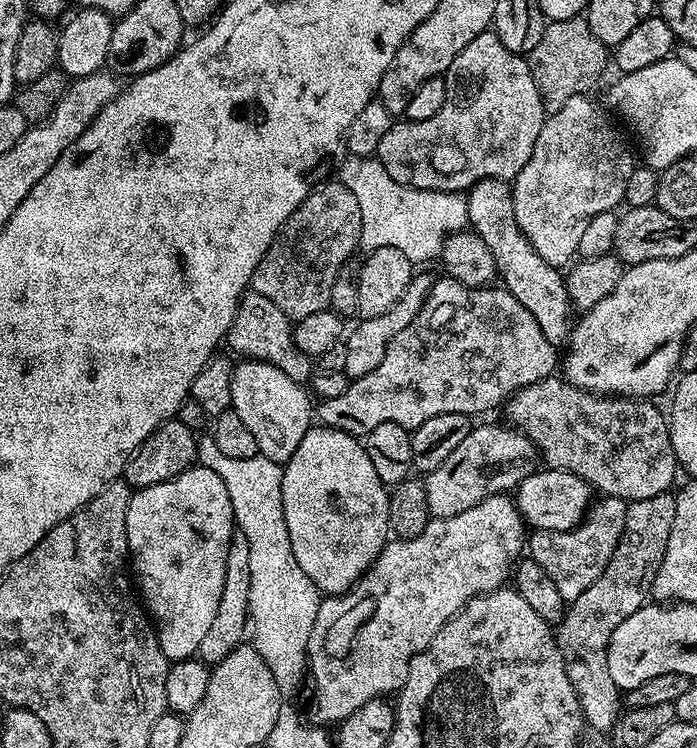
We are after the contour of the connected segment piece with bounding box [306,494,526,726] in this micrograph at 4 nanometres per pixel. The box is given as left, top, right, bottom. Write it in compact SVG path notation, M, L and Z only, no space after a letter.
M501 494L491 496L478 506L470 506L470 510L462 510L462 514L454 514L450 518L432 518L429 519L427 526L422 530L422 534L409 540L392 538L384 545L384 549L378 554L367 572L357 580L356 585L349 588L347 592L341 592L339 596L325 595L318 606L318 618L314 618L314 630L308 632L308 667L307 675L312 676L312 684L316 689L312 692L312 704L316 709L313 710L312 716L317 725L331 726L339 725L341 720L345 720L358 706L366 706L371 700L391 697L399 693L401 686L406 682L410 662L414 654L426 650L430 642L434 642L434 634L450 622L462 609L471 602L475 596L484 596L487 592L493 592L496 588L503 588L509 583L514 569L521 559L522 553L526 548L526 525L524 519L520 517L520 511L516 509L515 499L511 495Z

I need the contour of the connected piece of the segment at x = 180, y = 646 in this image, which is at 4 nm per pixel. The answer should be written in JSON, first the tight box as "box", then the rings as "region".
{"box":[126,466,233,662],"region":[[[193,466],[166,482],[158,482],[158,486],[133,491],[126,510],[130,568],[138,581],[138,596],[155,627],[162,654],[170,662],[193,659],[200,651],[202,637],[206,635],[214,614],[218,614],[222,582],[226,578],[226,554],[232,544],[233,531],[230,494],[226,482],[222,482],[214,470]]]}

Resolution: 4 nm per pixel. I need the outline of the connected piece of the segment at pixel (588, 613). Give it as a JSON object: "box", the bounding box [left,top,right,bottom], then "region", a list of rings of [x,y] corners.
{"box":[554,491,675,732],"region":[[[671,491],[654,494],[654,498],[642,498],[629,503],[626,510],[626,526],[610,562],[606,562],[606,570],[583,594],[567,605],[564,620],[555,629],[554,635],[562,650],[562,658],[566,662],[566,674],[578,694],[580,709],[584,714],[585,725],[596,732],[608,732],[617,727],[622,715],[622,689],[610,678],[608,669],[608,643],[626,618],[649,603],[654,574],[658,574],[658,566],[662,566],[662,558],[666,554],[666,542],[670,542],[670,525],[674,522],[675,495]]]}

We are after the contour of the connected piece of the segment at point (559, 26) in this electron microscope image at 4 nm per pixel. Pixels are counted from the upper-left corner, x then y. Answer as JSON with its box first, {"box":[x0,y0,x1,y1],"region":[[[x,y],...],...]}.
{"box":[526,15,610,114],"region":[[[579,15],[545,23],[542,39],[532,52],[527,53],[526,59],[544,103],[544,111],[551,114],[562,110],[570,98],[591,93],[591,88],[610,68],[610,48],[594,38],[594,30],[590,30],[587,19]]]}

